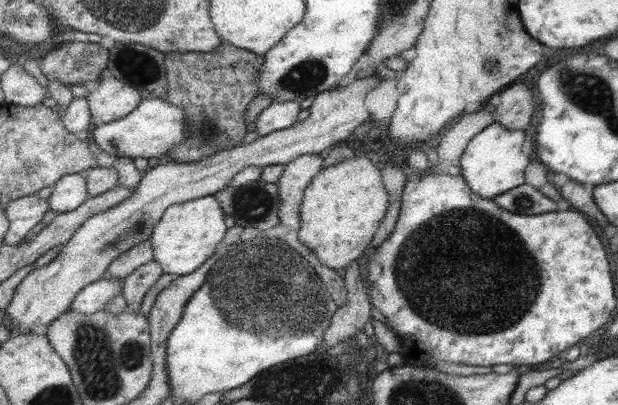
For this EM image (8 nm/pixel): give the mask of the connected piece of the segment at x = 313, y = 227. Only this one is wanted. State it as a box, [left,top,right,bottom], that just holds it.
[299,157,388,272]

